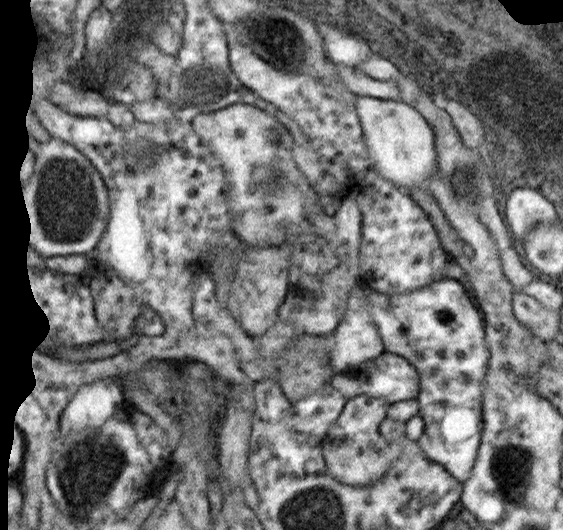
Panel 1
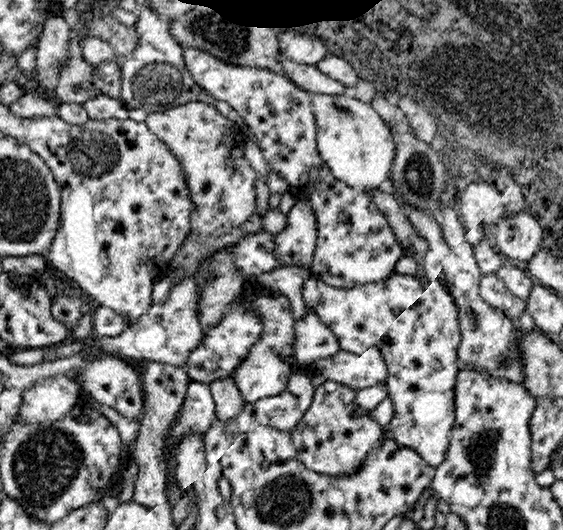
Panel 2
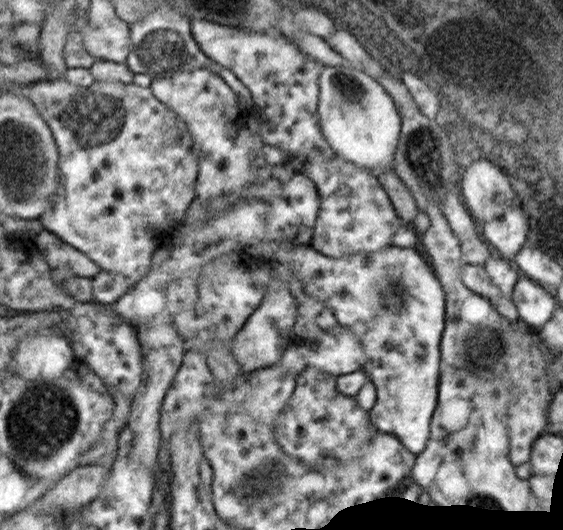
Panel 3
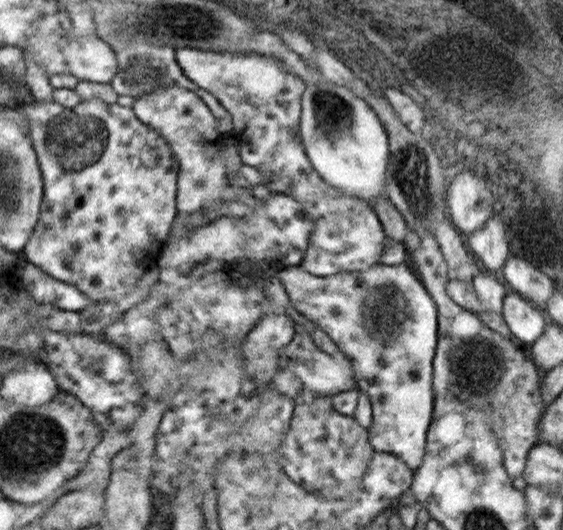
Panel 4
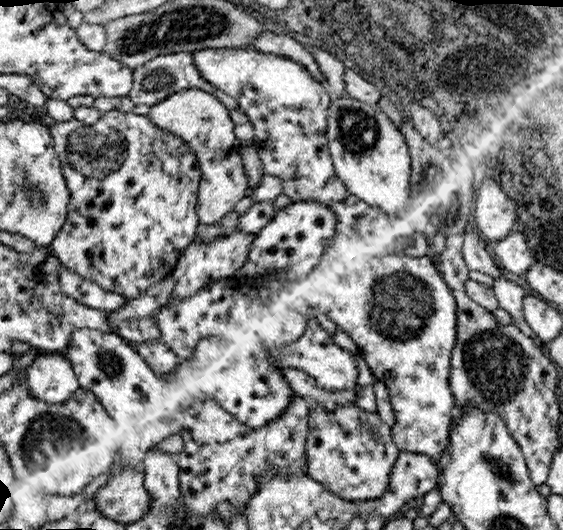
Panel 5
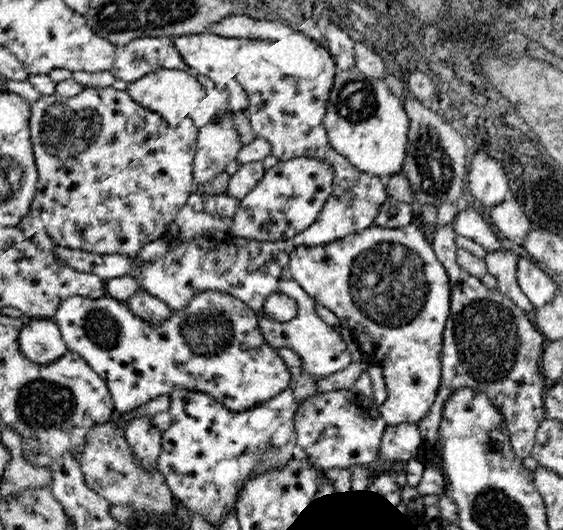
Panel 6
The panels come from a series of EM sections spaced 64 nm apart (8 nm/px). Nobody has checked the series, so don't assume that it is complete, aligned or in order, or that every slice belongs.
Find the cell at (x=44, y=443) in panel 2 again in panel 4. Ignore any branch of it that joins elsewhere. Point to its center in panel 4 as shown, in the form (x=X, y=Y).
(x=30, y=452)

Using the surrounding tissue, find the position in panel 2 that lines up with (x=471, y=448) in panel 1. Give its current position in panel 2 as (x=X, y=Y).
(x=442, y=432)

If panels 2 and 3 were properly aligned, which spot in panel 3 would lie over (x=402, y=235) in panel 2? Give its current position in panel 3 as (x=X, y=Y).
(x=402, y=210)

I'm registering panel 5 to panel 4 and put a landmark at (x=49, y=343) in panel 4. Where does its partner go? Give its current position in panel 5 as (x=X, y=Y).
(x=73, y=340)

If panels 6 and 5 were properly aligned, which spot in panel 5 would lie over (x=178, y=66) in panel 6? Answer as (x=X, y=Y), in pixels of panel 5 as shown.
(x=197, y=83)

